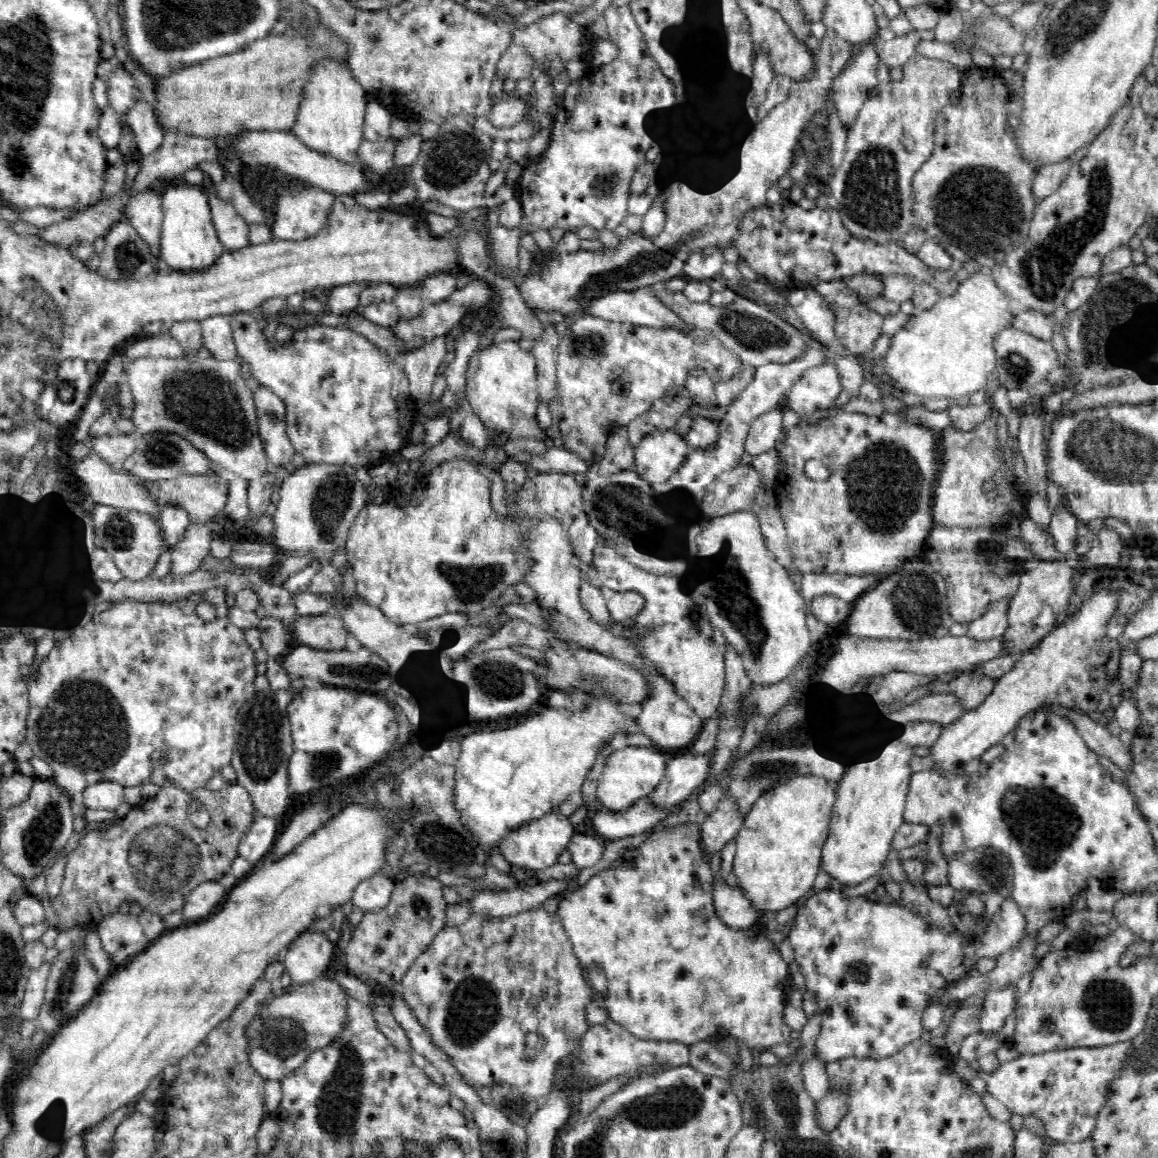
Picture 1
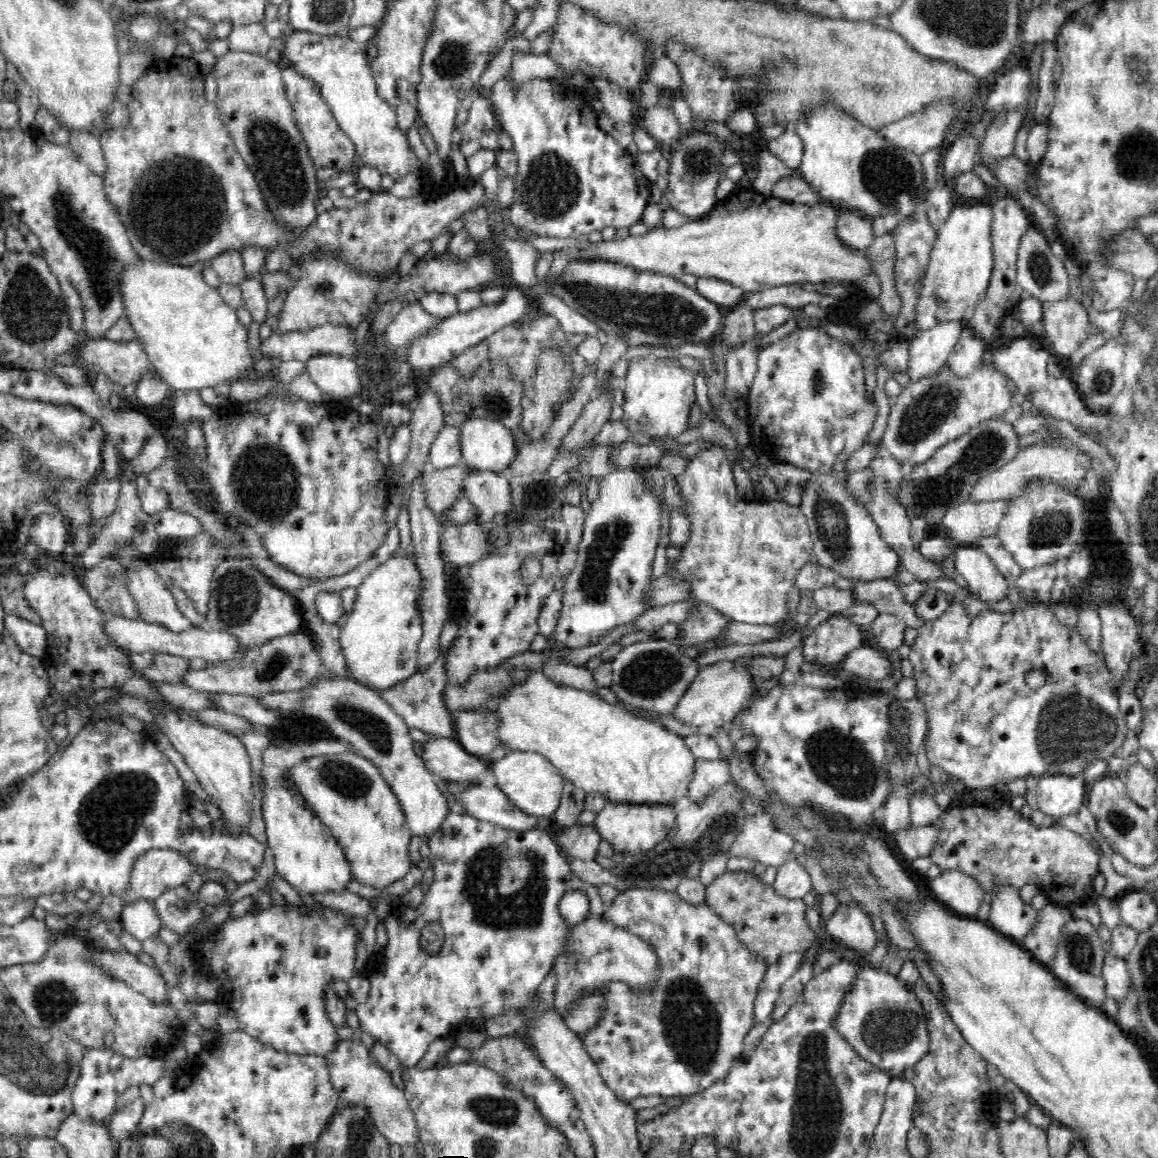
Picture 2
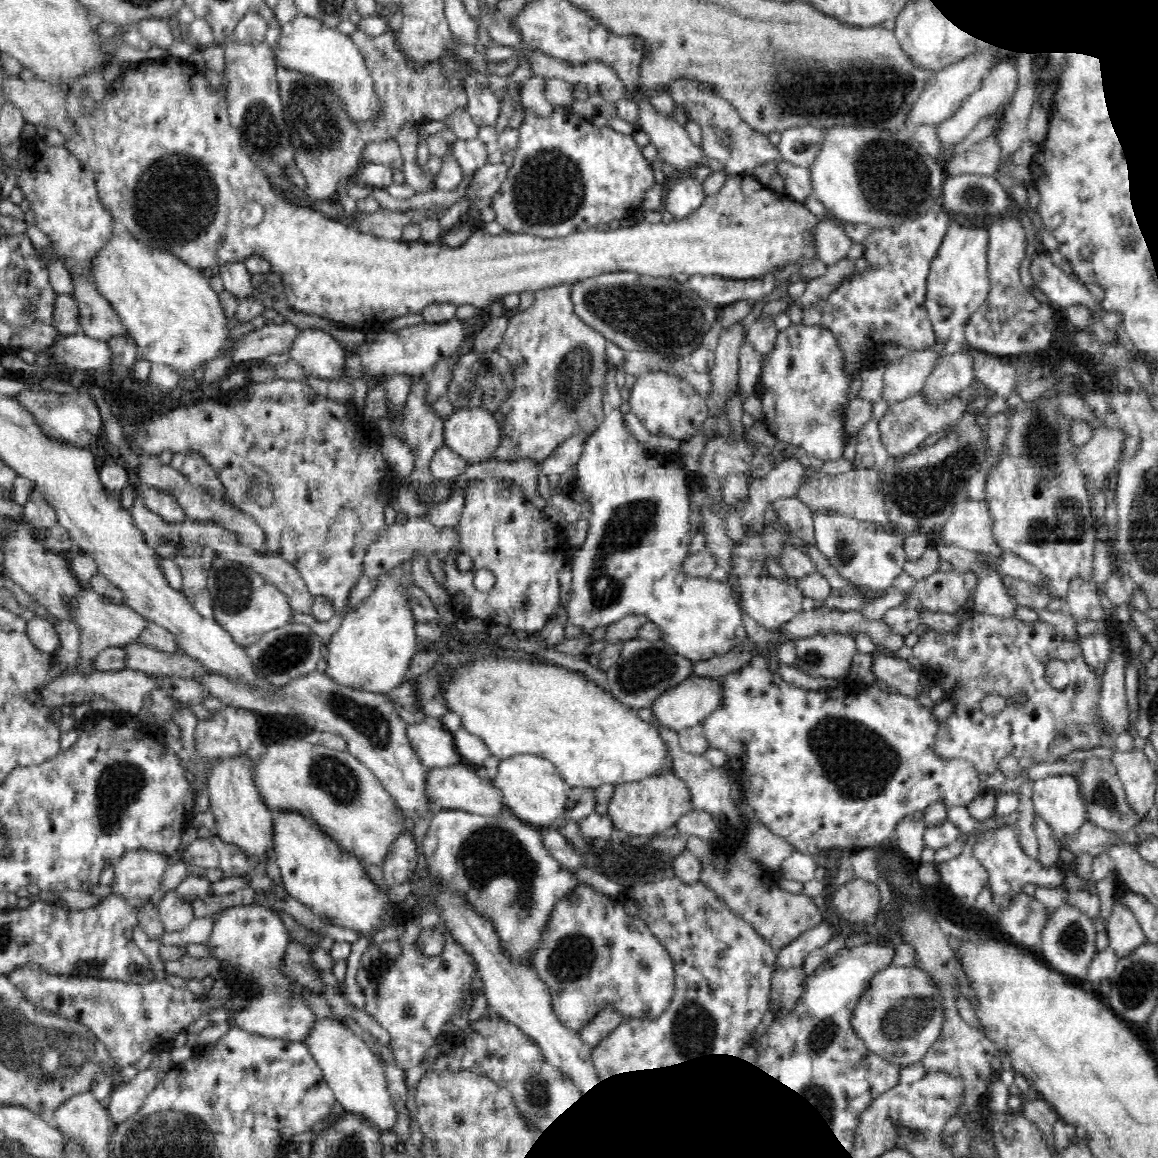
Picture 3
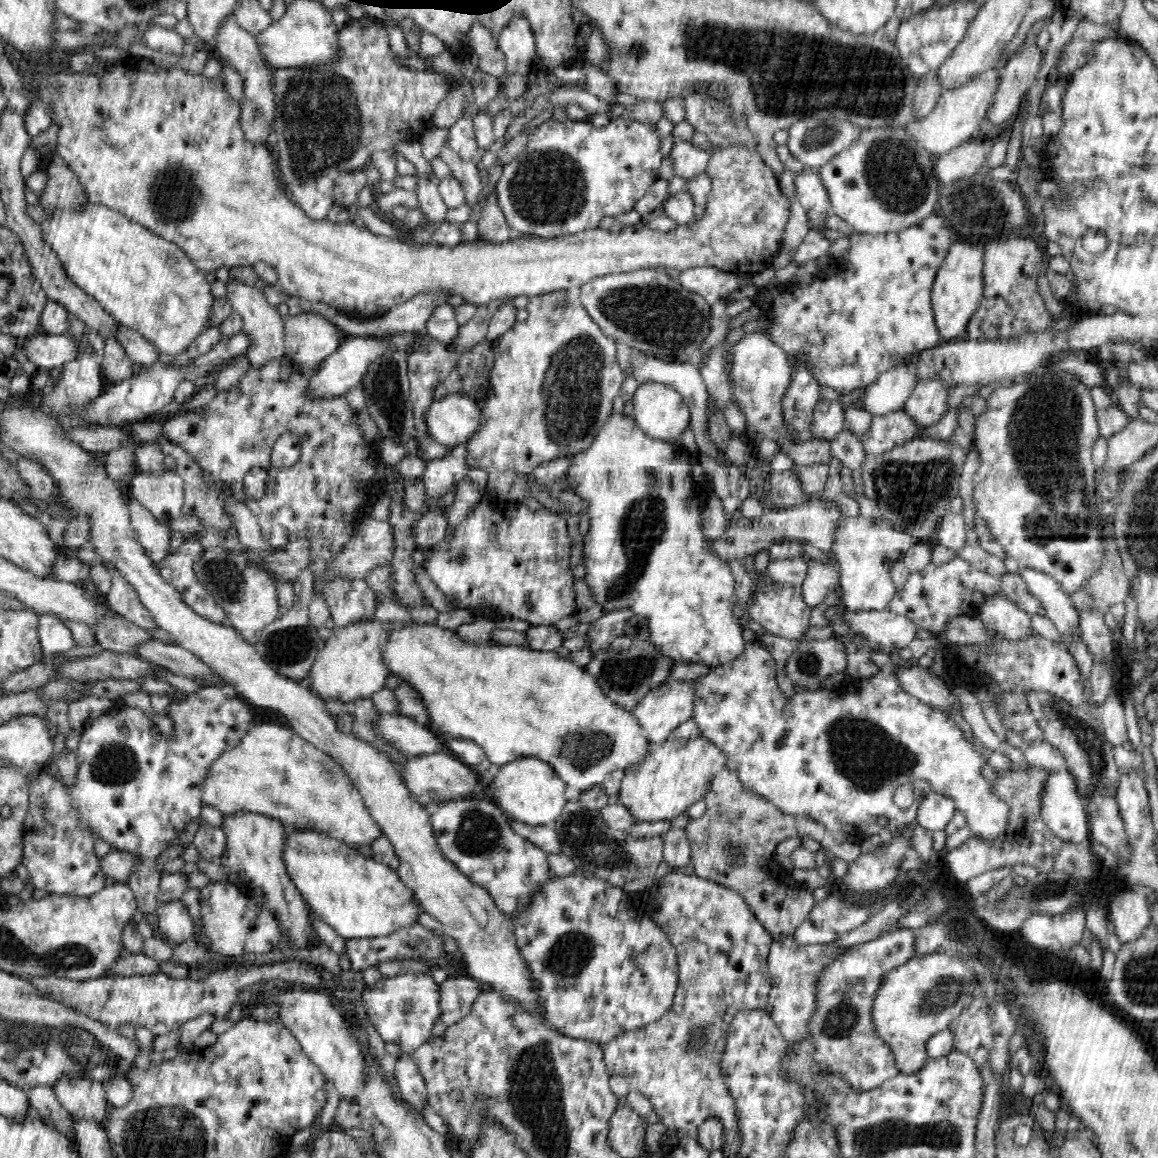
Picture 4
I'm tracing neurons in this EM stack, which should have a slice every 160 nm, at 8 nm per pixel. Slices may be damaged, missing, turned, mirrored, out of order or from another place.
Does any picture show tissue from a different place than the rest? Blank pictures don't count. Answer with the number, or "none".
none

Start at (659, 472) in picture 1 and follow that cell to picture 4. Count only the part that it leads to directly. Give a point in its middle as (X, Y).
(454, 421)

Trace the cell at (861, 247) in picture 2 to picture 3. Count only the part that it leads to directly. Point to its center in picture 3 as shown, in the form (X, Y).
(832, 244)

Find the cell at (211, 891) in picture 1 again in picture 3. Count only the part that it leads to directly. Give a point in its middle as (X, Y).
(963, 875)

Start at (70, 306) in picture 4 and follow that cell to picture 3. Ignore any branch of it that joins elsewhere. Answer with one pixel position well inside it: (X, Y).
(9, 129)

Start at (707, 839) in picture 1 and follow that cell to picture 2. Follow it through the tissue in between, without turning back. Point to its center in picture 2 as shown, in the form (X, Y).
(355, 713)

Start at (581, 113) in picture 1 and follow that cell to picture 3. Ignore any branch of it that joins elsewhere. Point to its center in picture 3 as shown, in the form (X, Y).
(568, 176)

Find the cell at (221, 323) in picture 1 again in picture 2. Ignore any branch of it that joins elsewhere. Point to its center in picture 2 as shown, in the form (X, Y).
(931, 350)

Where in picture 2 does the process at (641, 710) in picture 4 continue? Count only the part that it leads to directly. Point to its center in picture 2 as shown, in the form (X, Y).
(719, 694)

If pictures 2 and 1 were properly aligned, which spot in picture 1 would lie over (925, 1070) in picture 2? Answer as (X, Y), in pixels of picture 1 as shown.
(232, 1070)

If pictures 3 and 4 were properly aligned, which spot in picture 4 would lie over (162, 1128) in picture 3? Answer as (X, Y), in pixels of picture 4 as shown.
(162, 1128)

